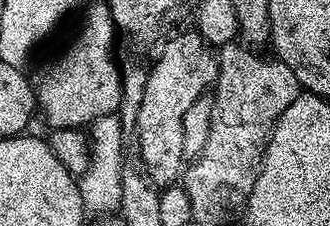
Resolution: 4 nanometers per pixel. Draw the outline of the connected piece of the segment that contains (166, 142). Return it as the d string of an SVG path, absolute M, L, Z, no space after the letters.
M187 28L183 34L168 38L161 43L162 51L159 52L154 67L149 67L144 84L144 100L140 103L140 112L133 124L133 129L138 130L137 157L145 169L146 177L159 188L175 185L184 170L184 112L188 112L188 108L196 104L198 97L207 93L218 80L218 55L215 47L208 45L197 30Z

